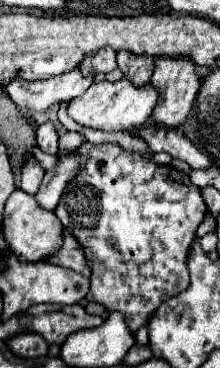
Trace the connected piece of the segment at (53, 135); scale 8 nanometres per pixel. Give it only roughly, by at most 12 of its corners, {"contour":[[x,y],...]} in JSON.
{"contour":[[51,122],[37,128],[37,142],[43,152],[57,152],[57,130]]}

